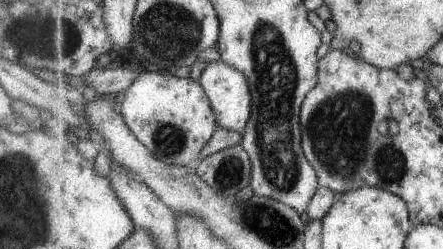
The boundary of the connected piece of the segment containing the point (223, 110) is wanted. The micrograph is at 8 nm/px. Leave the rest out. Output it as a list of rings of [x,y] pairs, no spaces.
[[[220,58],[217,61],[209,62],[209,65],[202,71],[201,77],[197,81],[207,92],[207,97],[215,110],[219,126],[244,132],[252,114],[253,98],[251,82],[248,82],[248,78],[246,78],[243,71]]]

